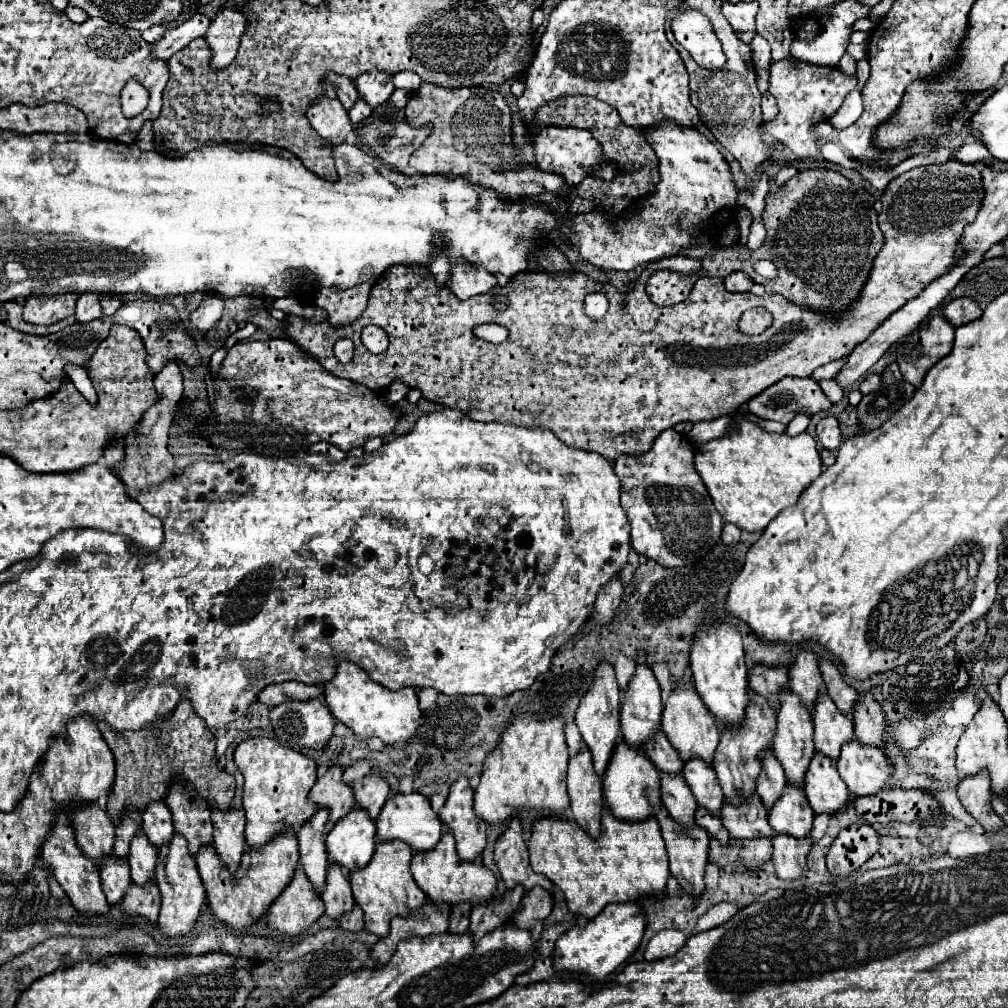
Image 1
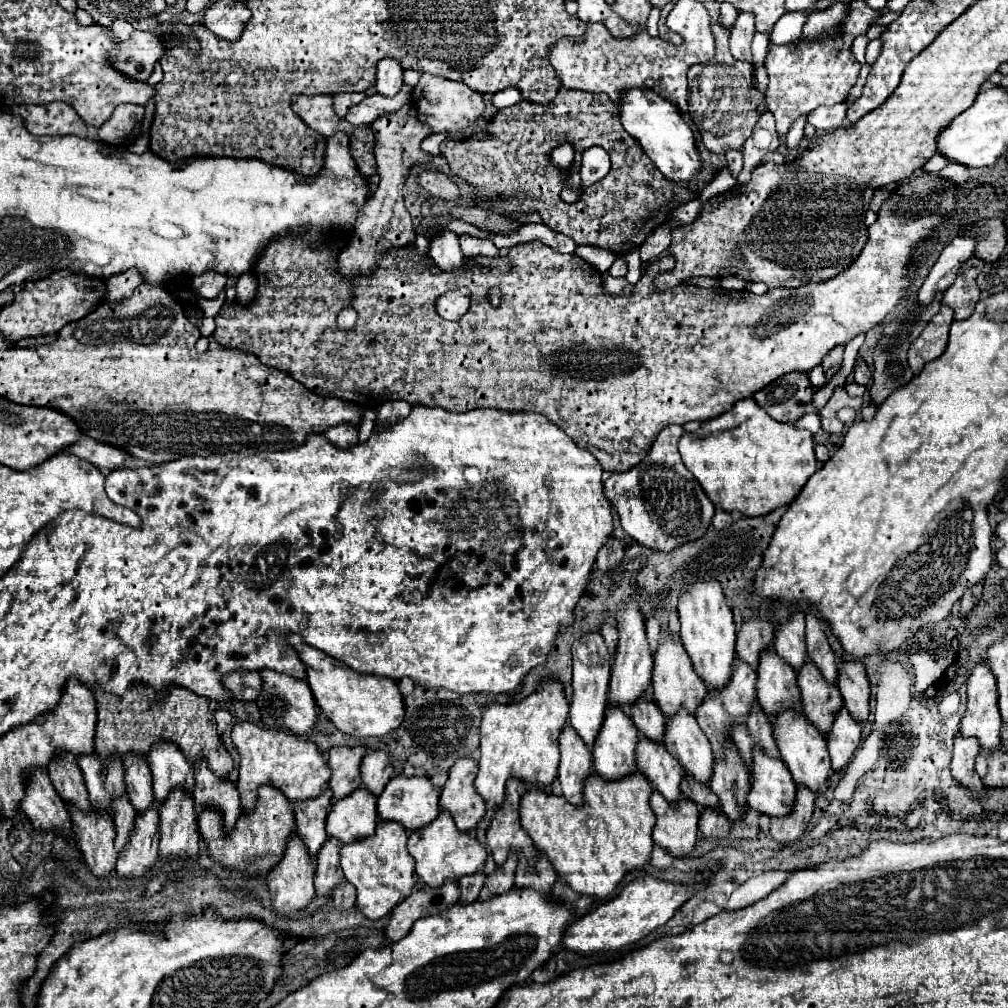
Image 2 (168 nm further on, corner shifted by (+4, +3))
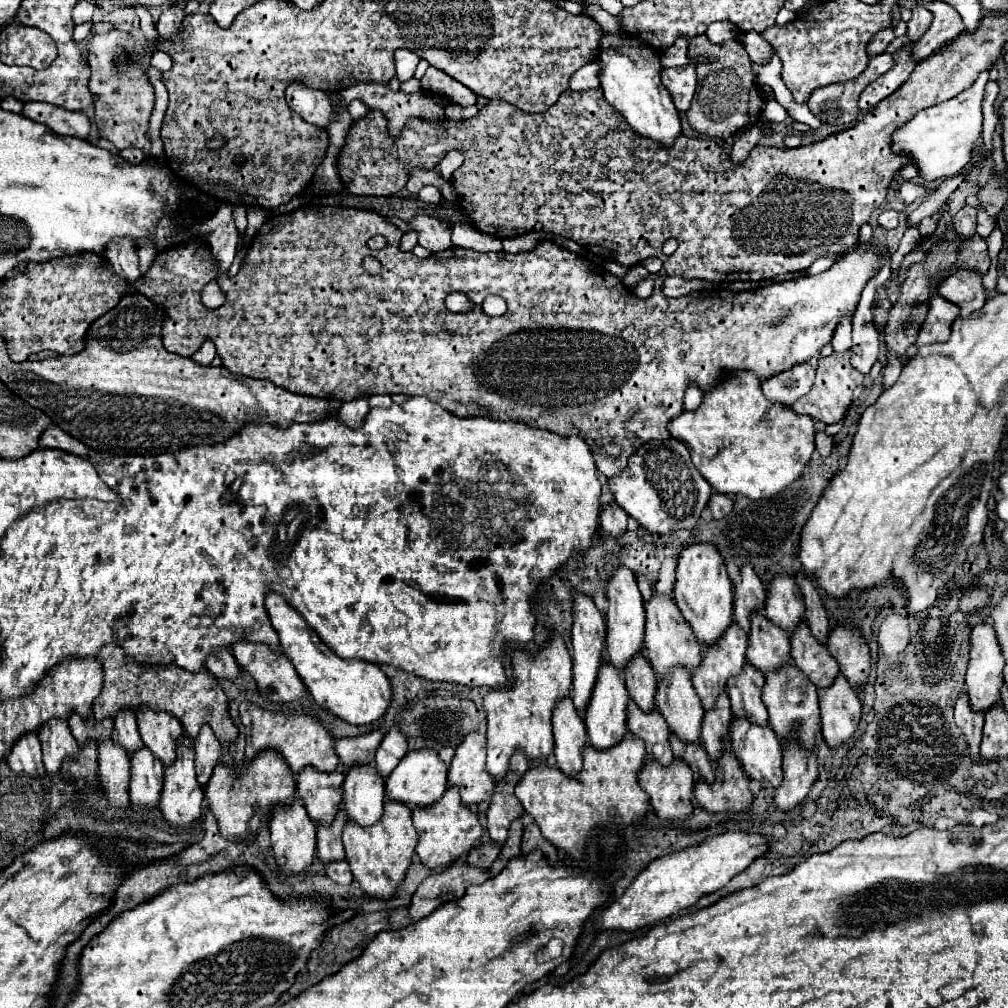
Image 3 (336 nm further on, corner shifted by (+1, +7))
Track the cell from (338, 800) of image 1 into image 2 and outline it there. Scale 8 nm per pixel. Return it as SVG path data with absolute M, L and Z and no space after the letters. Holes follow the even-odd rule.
M334 746L328 754L330 754L328 766L332 770L332 778L330 778L332 800L338 802L348 792L354 792L362 786L360 762L366 754L366 746L354 746L354 748Z

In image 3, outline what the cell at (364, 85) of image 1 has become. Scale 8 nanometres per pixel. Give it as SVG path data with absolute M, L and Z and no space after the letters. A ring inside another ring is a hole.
M405 48L397 50L395 52L395 78L399 82L405 82L405 80L413 78L413 72L415 72L417 64L419 64L419 56L417 54L413 54L413 52L405 50Z

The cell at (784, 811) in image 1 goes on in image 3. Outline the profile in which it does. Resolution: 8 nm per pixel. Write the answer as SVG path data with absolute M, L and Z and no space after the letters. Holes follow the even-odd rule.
M733 720L731 724L731 744L733 744L733 754L745 768L745 774L751 780L757 780L761 788L765 790L775 790L781 786L783 780L783 750L779 738L773 734L769 726L757 726L747 720Z

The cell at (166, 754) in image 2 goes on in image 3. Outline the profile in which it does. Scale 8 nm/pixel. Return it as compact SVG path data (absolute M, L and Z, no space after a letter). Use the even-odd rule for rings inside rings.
M147 710L137 712L137 724L143 742L153 752L153 756L157 756L163 766L173 764L177 758L177 738L183 736L181 724L165 712Z

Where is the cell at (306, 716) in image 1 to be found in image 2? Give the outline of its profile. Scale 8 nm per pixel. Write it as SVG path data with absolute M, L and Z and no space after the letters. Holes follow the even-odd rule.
M260 670L260 676L262 676L262 694L256 698L256 702L262 714L262 722L276 730L288 728L290 734L296 734L296 736L308 734L316 722L316 704L308 682L298 680L294 676L278 674L274 670Z

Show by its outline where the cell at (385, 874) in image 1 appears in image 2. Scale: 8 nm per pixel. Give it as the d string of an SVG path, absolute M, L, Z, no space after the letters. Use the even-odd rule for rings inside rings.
M380 820L374 836L340 846L340 866L344 870L344 878L356 886L356 906L370 920L386 916L396 904L412 894L412 888L416 884L414 858L406 850L406 840L408 834L402 824Z

